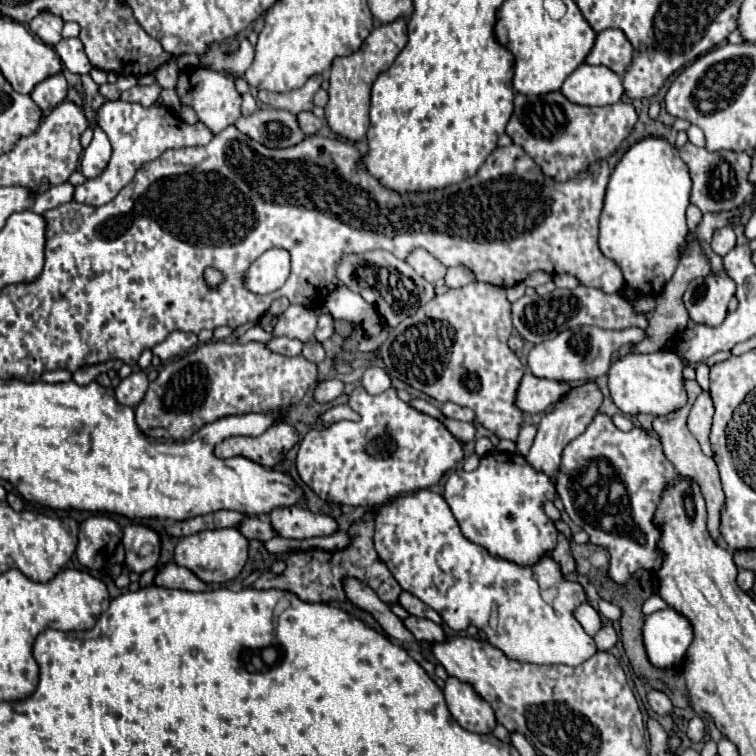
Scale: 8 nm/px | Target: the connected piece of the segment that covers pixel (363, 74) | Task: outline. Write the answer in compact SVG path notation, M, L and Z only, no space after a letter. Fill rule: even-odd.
M396 19L388 25L376 25L376 29L370 33L370 37L362 43L362 47L346 57L336 57L332 61L330 69L330 89L328 89L328 105L326 105L326 121L330 129L350 141L364 139L368 131L368 107L370 107L370 91L376 77L394 63L396 55L406 47L408 43L408 31L406 21Z

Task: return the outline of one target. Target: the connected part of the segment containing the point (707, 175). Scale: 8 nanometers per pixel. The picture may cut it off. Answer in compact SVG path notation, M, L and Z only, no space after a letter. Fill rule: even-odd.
M686 143L680 149L682 161L690 169L692 177L692 193L690 203L696 205L702 213L710 211L726 211L742 205L744 201L752 199L752 183L748 183L746 175L750 171L750 157L746 153L734 153L734 151L716 151L710 153L704 147L696 147L692 143Z

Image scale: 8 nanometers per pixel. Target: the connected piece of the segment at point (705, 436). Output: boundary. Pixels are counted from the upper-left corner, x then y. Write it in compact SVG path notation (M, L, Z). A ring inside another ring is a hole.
M704 391L704 393L694 401L694 405L692 405L692 409L690 409L688 429L690 429L690 433L698 439L698 443L702 445L702 451L713 458L714 454L709 441L712 417L714 417L712 397L710 397L708 391Z

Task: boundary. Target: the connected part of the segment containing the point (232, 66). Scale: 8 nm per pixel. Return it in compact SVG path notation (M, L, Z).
M226 39L224 43L212 45L210 51L204 53L200 65L240 77L252 65L252 59L254 47L248 43L248 39Z

